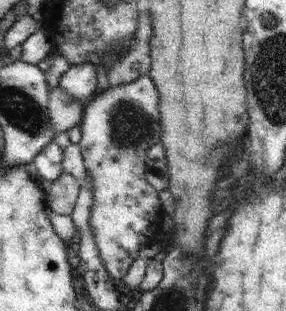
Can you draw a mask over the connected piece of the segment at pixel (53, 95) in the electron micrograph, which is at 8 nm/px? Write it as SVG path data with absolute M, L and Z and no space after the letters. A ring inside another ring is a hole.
M60 87L50 90L48 119L50 119L50 127L56 133L67 132L72 127L78 126L82 121L84 110L85 108L76 99L66 95Z

